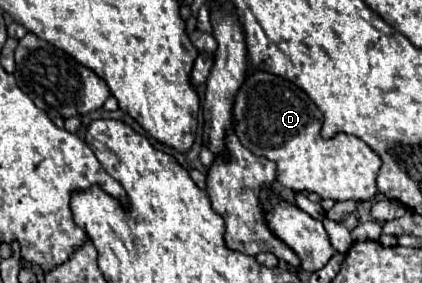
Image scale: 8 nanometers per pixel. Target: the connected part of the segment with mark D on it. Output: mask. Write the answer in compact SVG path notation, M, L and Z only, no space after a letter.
M257 70L255 74L251 74L243 86L239 88L237 96L235 96L235 104L233 104L233 118L235 118L235 132L239 142L249 148L253 154L257 156L265 156L273 162L277 162L277 180L293 190L293 192L315 192L321 198L331 198L335 202L343 202L343 200L355 200L355 202L371 202L377 196L377 174L381 168L381 158L379 154L375 154L375 150L371 150L363 140L343 134L343 136L335 136L331 140L323 140L321 136L321 124L323 124L323 114L319 112L319 108L311 102L311 98L293 82L279 78L275 74L269 72L261 72Z

